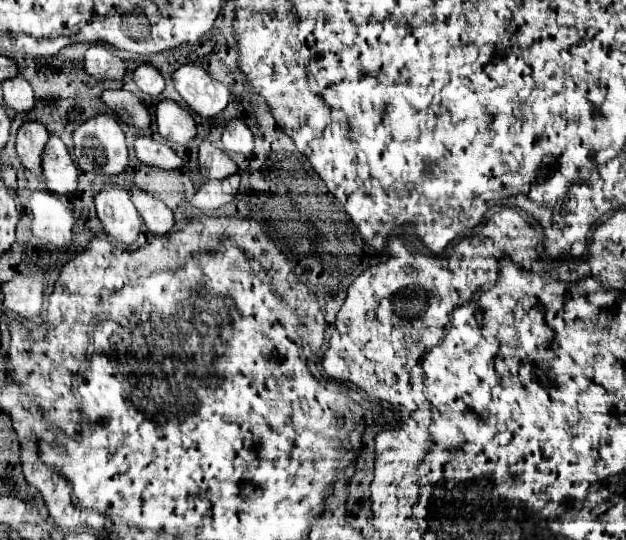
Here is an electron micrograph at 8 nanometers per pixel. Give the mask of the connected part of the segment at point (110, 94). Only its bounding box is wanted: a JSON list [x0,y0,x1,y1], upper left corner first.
[101,90,151,128]

